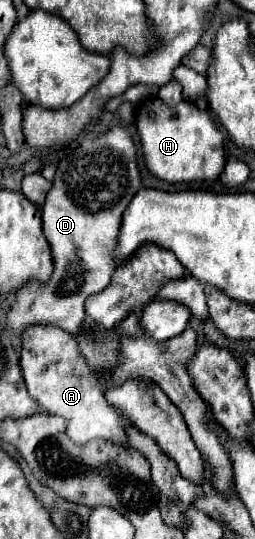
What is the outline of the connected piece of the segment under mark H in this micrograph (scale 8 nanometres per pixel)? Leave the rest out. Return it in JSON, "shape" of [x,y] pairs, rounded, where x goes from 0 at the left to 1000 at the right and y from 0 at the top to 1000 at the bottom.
{"shape":[[[584,182],[537,200],[537,245],[584,319],[663,341],[686,338],[843,338],[882,312],[875,249],[827,215],[749,189],[647,200],[624,182]]]}

